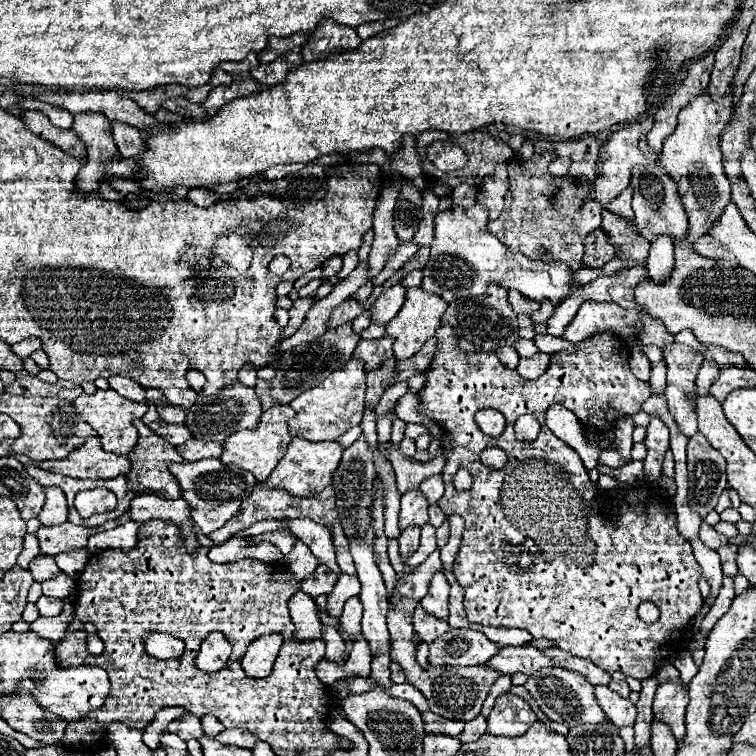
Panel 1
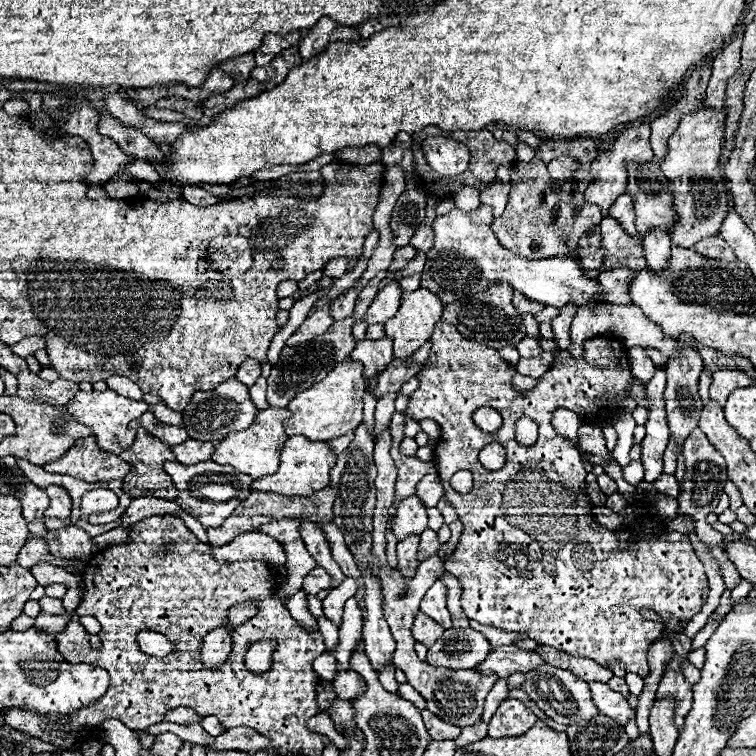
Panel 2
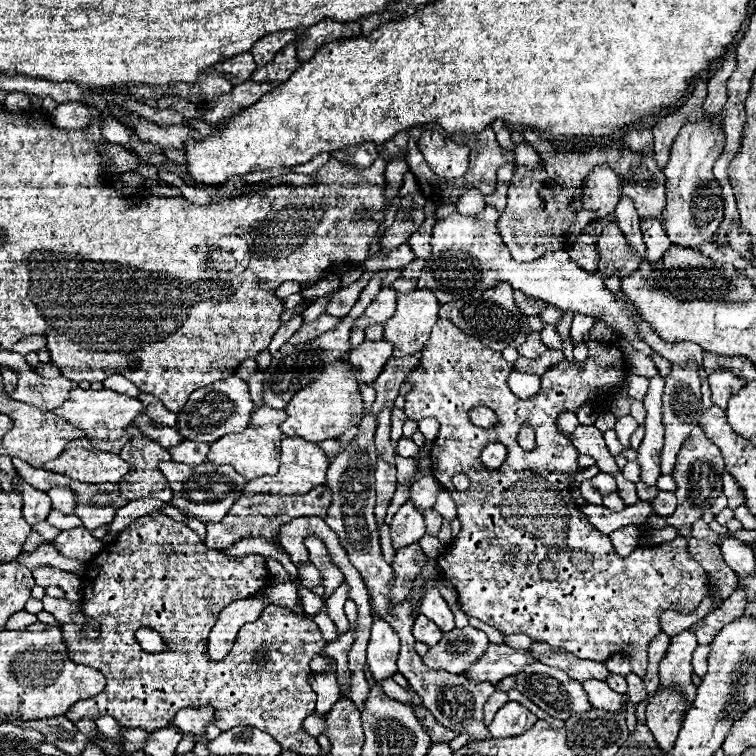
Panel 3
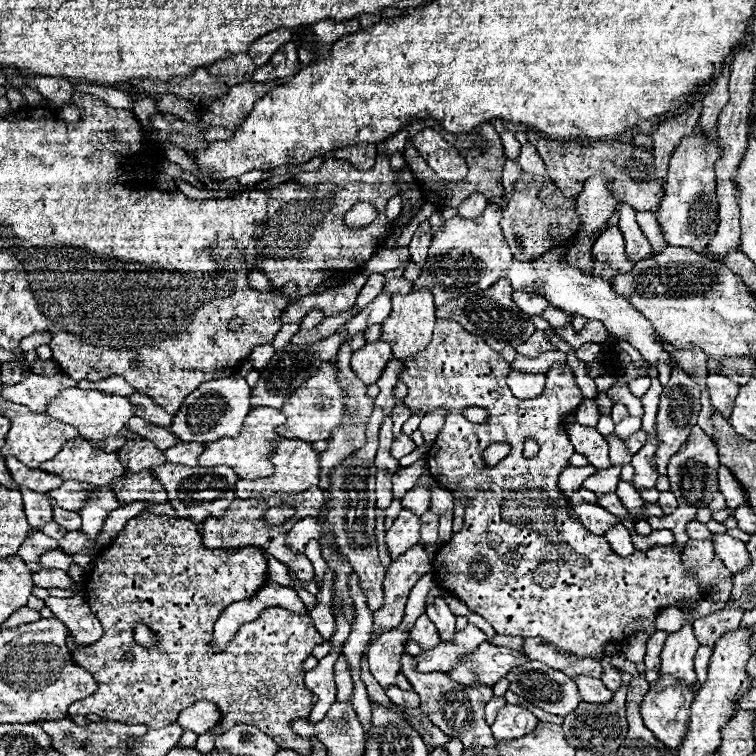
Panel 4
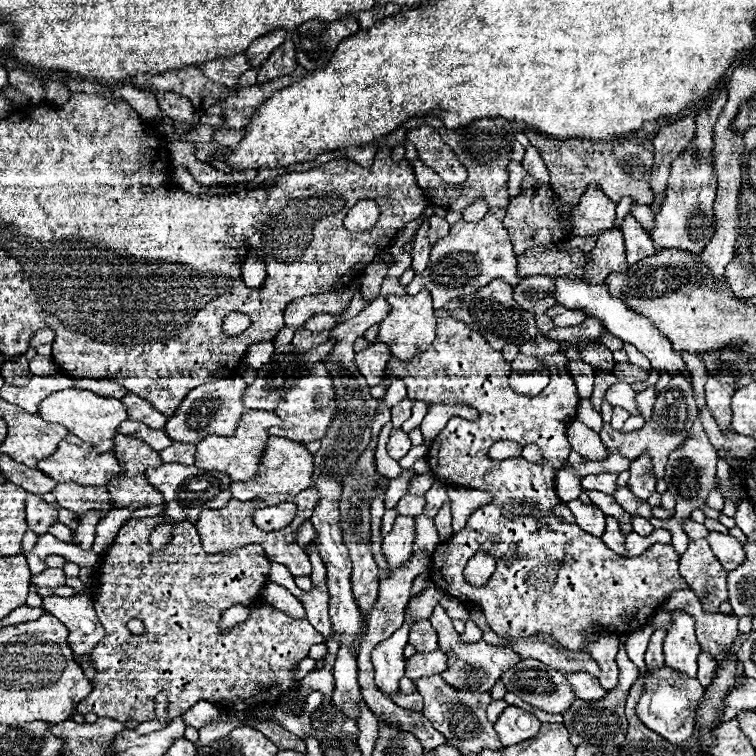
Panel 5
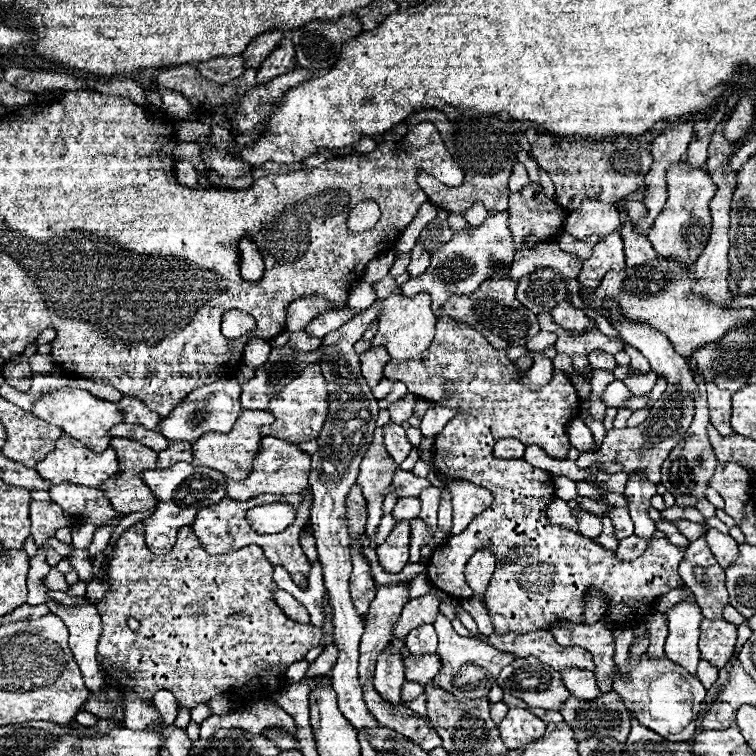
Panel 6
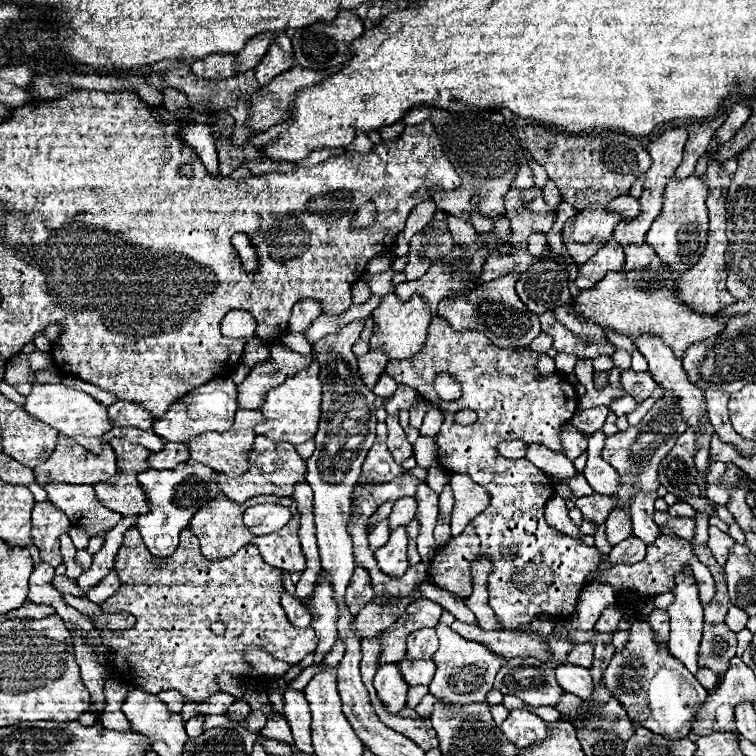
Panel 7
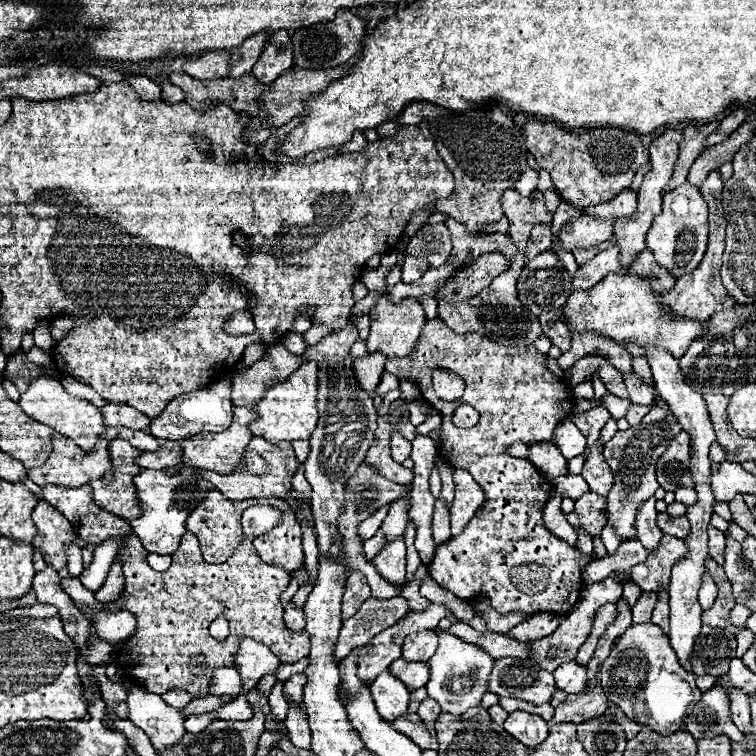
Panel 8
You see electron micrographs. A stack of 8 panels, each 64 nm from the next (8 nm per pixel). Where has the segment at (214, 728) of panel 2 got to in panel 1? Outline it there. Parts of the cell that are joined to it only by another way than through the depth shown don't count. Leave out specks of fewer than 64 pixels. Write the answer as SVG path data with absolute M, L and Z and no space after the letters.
M202 716L200 720L202 720L202 728L208 736L216 736L224 730L224 726L220 724L220 720L216 720L216 716Z

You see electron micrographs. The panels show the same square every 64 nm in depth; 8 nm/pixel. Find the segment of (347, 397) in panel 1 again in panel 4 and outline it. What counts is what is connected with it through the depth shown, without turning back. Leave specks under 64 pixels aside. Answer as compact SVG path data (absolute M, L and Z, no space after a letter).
M324 362L318 368L318 374L304 380L304 384L300 384L300 388L296 392L292 392L292 396L288 396L288 400L280 408L280 412L286 416L286 424L278 426L276 434L284 436L284 438L304 440L304 442L326 440L330 436L332 428L336 424L340 424L340 420L344 416L342 400L344 400L344 392L336 384L336 368L332 364Z

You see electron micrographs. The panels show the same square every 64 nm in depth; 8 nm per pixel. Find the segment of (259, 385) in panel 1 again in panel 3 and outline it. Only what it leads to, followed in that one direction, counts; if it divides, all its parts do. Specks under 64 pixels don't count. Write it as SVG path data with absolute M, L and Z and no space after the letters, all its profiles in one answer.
M256 372L250 380L248 380L248 386L250 386L250 396L254 400L256 406L262 406L262 400L260 400L260 392L262 392L262 372Z

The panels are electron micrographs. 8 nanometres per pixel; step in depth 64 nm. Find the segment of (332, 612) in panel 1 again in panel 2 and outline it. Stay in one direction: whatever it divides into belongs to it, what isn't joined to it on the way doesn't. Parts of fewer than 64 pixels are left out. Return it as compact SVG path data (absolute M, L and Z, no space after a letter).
M344 578L344 582L338 588L332 588L330 594L322 600L324 614L328 620L332 620L336 626L342 626L342 610L344 602L352 598L356 592L356 582L352 578Z

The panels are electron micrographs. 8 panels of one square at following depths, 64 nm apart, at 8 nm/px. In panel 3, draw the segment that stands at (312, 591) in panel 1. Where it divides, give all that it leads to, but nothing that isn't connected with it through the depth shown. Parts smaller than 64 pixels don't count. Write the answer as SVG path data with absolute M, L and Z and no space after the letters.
M308 562L308 564L302 564L302 566L298 568L298 576L300 576L300 580L302 580L302 586L308 588L308 590L312 590L314 586L320 586L320 584L322 584L322 578L320 578L318 570L316 570L310 562Z

